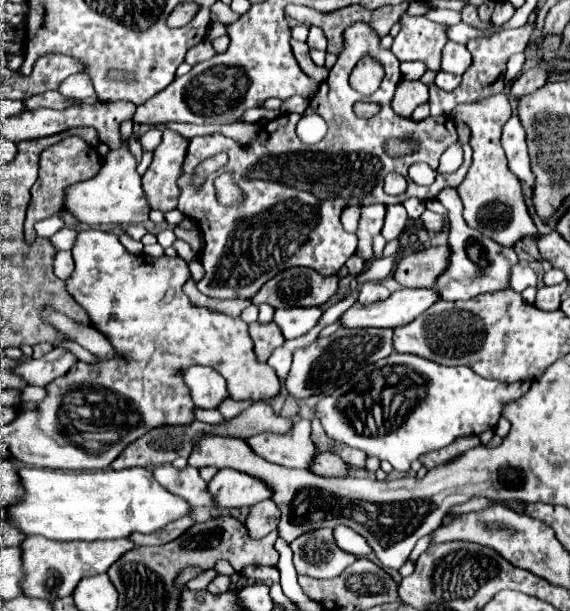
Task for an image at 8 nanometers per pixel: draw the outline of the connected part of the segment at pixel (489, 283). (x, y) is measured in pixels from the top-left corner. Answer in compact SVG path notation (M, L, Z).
M455 188L443 190L437 200L449 210L449 242L451 242L451 256L447 272L435 282L433 290L439 292L441 300L471 300L479 294L497 292L509 288L511 282L511 268L519 262L513 248L503 248L493 240L487 240L479 230L469 228L463 222L463 204Z

